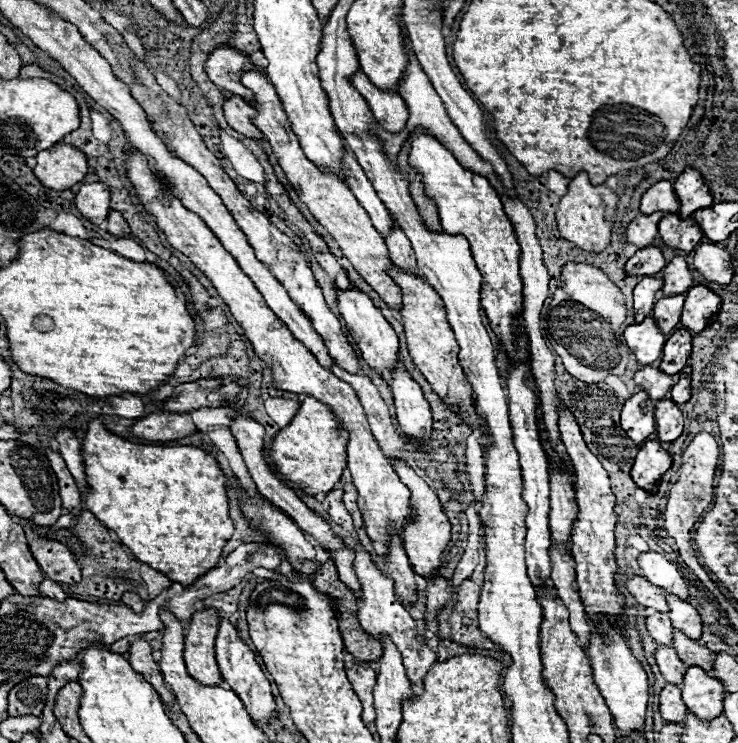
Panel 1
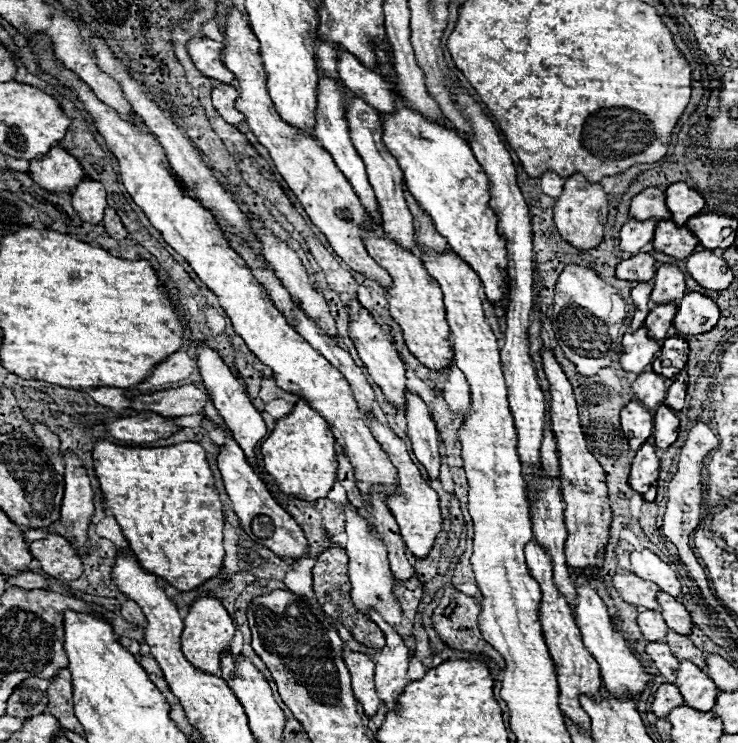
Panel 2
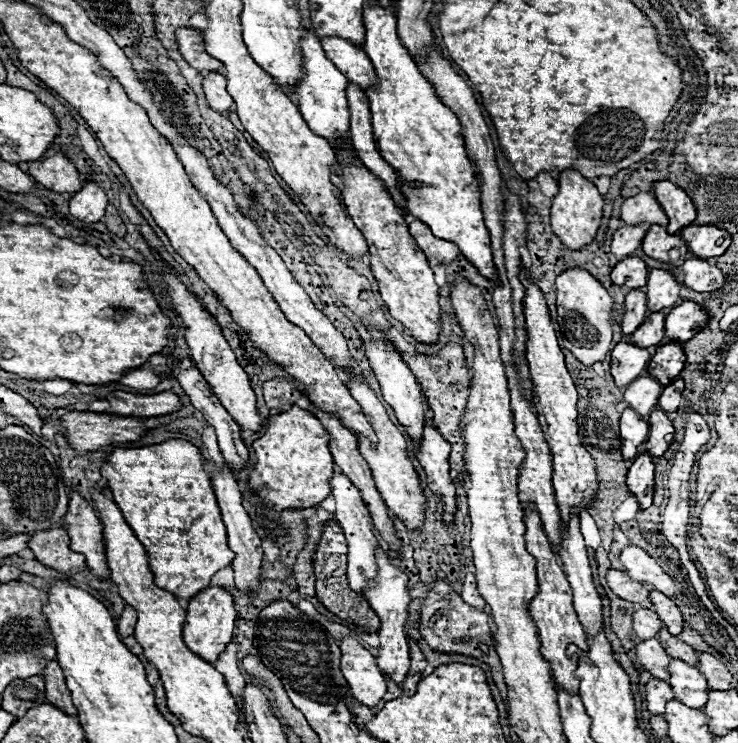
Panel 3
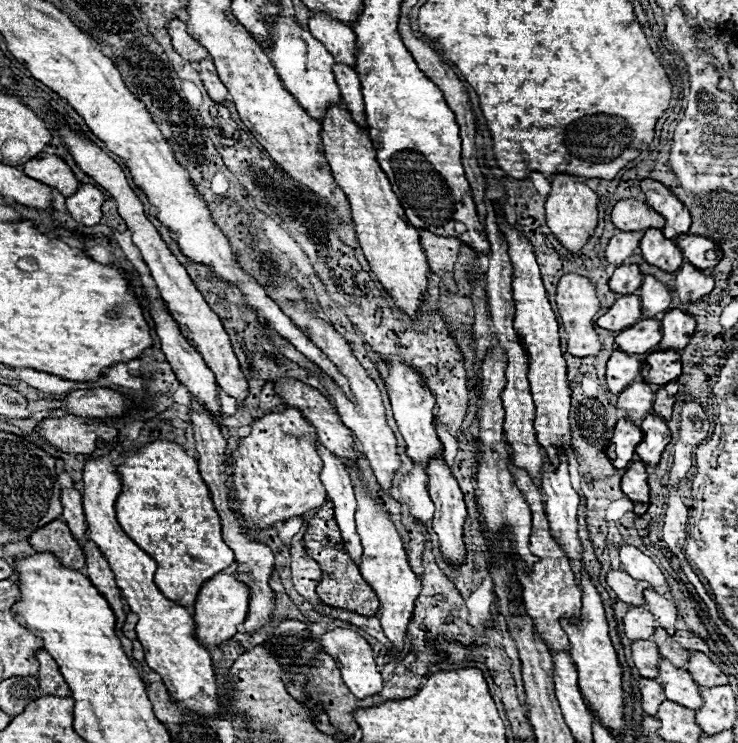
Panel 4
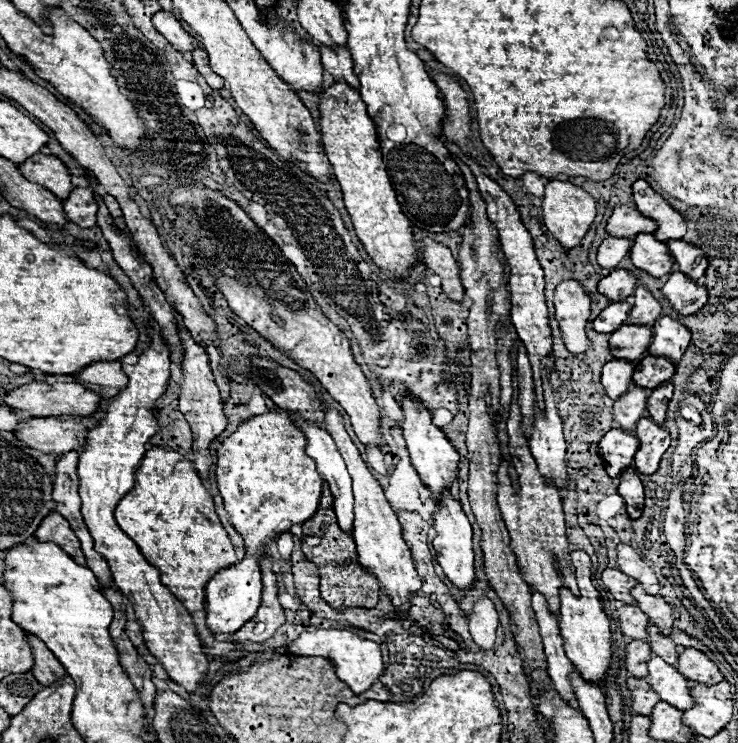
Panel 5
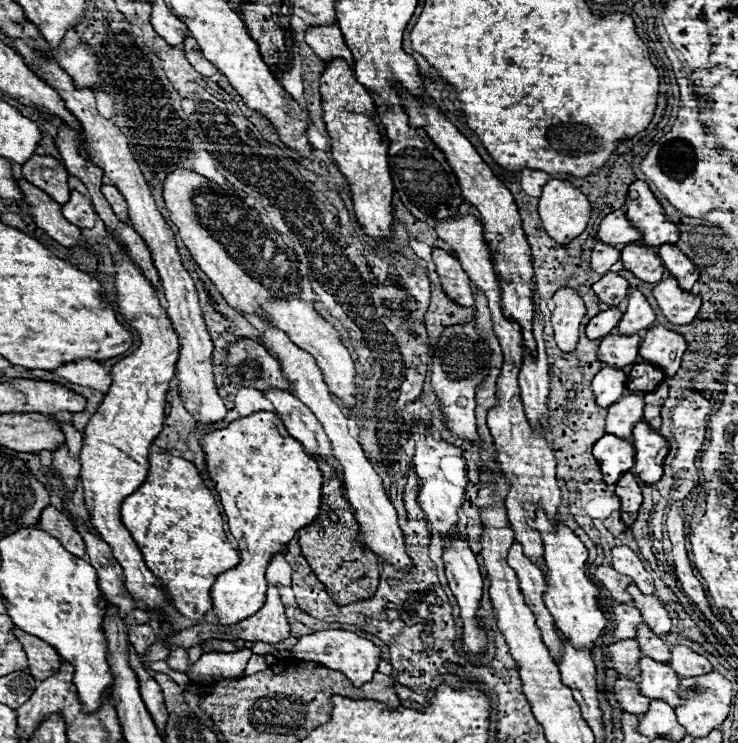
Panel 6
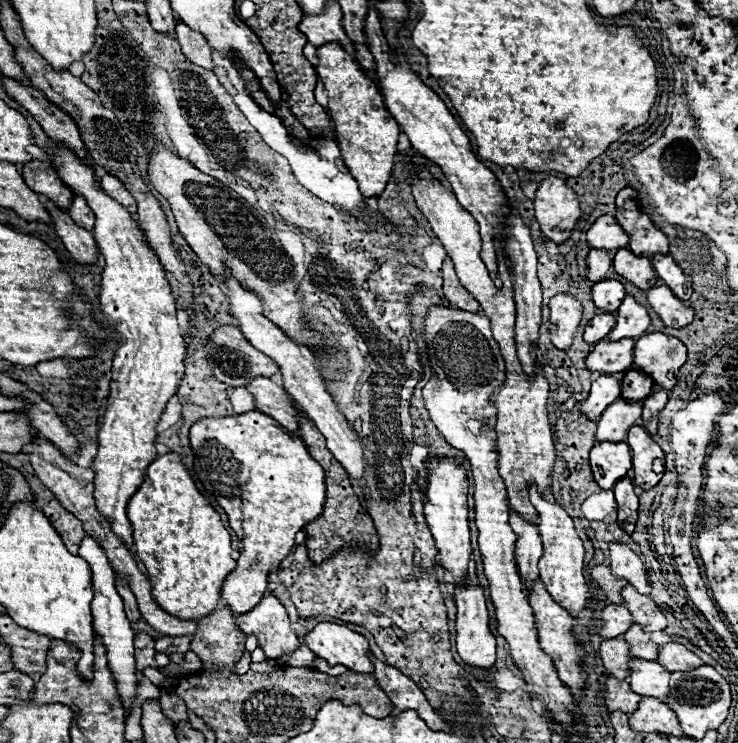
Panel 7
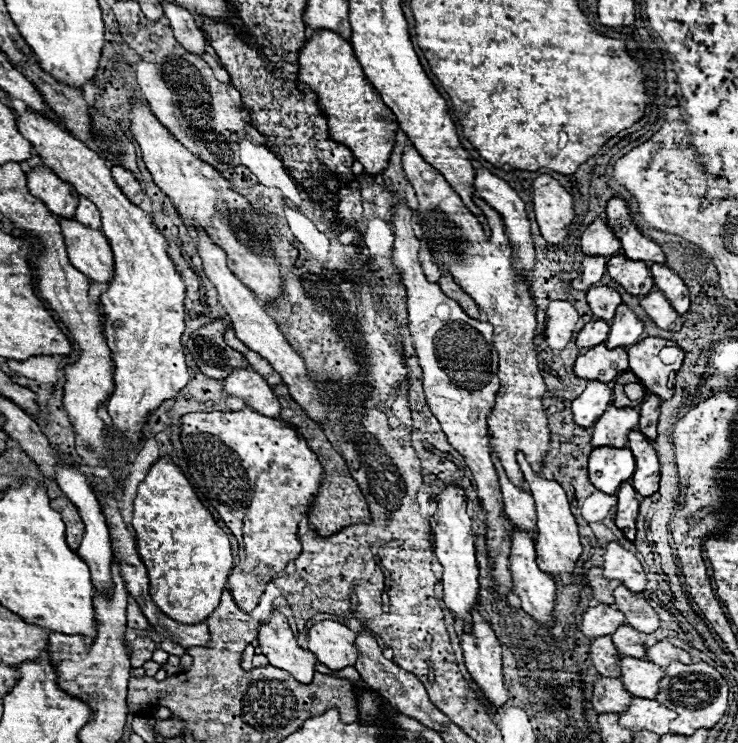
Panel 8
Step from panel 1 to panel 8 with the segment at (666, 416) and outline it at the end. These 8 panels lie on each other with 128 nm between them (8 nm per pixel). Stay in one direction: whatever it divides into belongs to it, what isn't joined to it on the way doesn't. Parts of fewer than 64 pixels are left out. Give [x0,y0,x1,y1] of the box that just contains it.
[628,430,660,496]

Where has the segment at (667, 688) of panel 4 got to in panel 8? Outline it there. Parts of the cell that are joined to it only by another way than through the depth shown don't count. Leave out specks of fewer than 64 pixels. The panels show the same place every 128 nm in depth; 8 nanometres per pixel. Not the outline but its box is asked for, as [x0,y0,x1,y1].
[620,656,664,700]

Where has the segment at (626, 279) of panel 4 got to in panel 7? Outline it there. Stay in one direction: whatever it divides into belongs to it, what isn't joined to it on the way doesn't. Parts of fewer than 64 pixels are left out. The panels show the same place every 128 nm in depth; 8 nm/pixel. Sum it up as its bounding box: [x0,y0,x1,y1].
[592,280,626,312]

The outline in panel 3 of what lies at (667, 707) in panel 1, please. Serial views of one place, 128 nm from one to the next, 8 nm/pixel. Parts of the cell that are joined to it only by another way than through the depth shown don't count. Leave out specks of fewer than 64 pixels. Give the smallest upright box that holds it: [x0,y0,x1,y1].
[646,678,674,714]

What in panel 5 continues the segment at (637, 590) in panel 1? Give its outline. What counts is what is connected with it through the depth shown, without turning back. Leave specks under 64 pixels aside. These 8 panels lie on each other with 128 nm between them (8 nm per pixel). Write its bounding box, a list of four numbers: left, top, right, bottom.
[602,568,638,604]

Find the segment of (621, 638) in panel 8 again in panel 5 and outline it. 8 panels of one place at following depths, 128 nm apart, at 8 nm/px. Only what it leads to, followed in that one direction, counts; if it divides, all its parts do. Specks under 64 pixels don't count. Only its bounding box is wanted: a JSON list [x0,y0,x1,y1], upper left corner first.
[648,626,680,664]

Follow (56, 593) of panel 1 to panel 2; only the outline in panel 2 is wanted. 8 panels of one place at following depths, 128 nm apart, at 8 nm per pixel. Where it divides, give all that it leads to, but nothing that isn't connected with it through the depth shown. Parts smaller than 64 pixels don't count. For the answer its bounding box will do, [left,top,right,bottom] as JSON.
[8,572,48,590]

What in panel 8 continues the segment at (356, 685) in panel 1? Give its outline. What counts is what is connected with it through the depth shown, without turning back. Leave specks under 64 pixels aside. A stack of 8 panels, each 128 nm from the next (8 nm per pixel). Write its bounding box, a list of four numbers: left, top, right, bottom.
[308,620,360,670]

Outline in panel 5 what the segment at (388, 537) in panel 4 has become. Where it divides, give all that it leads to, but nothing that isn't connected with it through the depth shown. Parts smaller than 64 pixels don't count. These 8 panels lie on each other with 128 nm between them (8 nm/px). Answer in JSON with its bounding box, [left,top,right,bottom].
[324,404,422,620]

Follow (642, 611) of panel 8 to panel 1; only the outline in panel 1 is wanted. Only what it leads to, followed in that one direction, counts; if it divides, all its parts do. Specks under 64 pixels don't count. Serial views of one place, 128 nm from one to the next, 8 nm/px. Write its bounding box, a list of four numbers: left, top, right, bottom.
[668,596,702,640]

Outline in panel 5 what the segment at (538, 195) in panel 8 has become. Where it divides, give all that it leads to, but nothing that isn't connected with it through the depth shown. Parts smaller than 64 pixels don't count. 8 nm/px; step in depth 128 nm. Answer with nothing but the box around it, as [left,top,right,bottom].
[542,180,596,248]

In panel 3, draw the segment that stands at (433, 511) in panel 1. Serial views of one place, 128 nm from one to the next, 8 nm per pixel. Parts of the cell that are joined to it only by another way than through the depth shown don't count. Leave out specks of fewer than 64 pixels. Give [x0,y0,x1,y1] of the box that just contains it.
[348,380,426,530]

